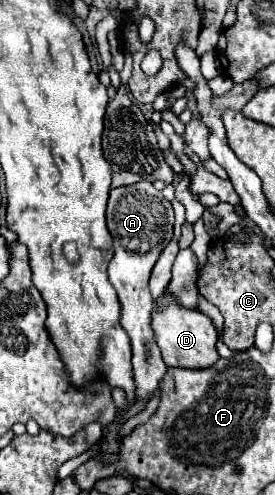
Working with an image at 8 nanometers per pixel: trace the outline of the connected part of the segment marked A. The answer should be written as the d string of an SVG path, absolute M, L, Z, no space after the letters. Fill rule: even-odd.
M137 182L133 186L111 190L107 206L107 228L113 238L115 254L109 262L109 280L115 286L121 302L121 326L131 338L135 400L149 400L149 396L159 388L161 378L167 374L167 366L151 330L151 314L155 310L155 302L151 300L147 282L161 250L169 244L169 238L173 238L173 222L175 216L171 202L165 200L165 196L155 190L151 182Z

